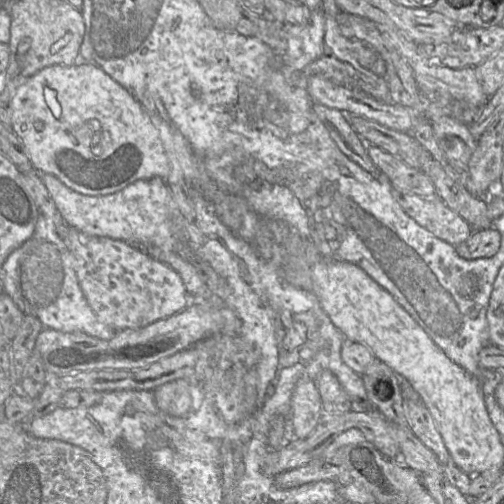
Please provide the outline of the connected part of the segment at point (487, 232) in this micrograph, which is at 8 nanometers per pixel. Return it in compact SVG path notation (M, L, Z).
M491 227L476 230L464 242L455 246L458 255L466 260L487 258L493 256L499 249L501 235Z

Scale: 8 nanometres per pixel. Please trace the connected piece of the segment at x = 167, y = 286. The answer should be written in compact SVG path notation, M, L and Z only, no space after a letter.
M36 170L22 171L22 173L41 214L51 220L57 234L70 252L81 290L89 306L101 322L117 331L142 328L160 319L173 316L191 304L193 297L187 292L181 276L172 268L126 242L106 237L89 236L70 226L57 209L49 191L41 180L41 174Z

